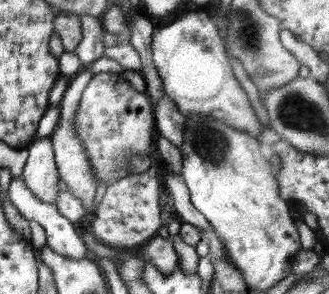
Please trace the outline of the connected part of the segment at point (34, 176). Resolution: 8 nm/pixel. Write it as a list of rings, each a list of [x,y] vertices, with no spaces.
[[[51,137],[40,138],[30,143],[26,149],[28,157],[21,175],[25,186],[40,201],[55,205],[60,176]]]

